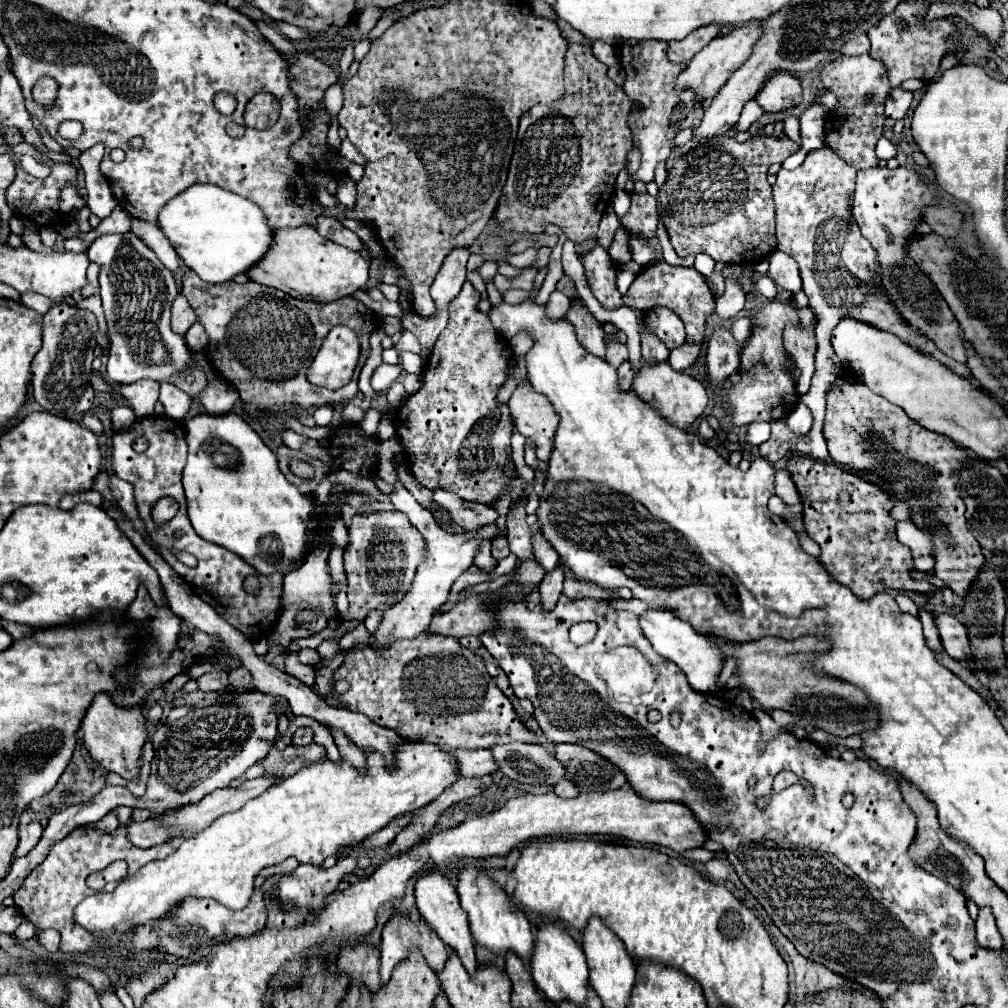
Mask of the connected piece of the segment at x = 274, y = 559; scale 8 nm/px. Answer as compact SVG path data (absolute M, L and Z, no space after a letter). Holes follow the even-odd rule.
M234 412L220 416L198 414L186 422L188 462L182 484L188 502L188 516L198 536L228 548L262 570L296 570L304 554L306 524L312 498L298 492L278 470L274 452ZM292 560L298 560L294 566Z

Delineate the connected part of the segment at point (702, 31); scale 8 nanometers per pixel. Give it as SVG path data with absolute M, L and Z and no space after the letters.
M708 24L708 26L702 26L694 32L690 32L684 40L674 40L670 42L670 48L668 48L668 60L670 62L690 62L710 40L714 40L722 30L722 24Z

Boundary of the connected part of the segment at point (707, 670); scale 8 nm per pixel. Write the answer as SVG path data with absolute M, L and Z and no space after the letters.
M650 610L644 616L640 616L638 620L640 620L640 628L642 628L644 636L652 642L654 650L660 656L678 664L678 668L686 674L686 678L694 690L698 690L698 692L718 692L718 690L726 692L726 688L718 684L718 676L724 666L718 638L708 638L704 634L698 634L690 624L682 622L672 612Z

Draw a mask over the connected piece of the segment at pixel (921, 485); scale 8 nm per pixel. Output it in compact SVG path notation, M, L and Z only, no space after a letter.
M838 378L826 394L828 406L824 418L824 440L832 460L858 474L870 472L890 482L882 486L890 492L892 500L910 504L912 522L934 540L936 576L942 578L952 592L964 598L986 560L978 540L968 532L958 484L960 470L970 464L976 454L958 446L948 436L914 424L902 408L882 400L870 392L866 384L856 384L854 378Z

